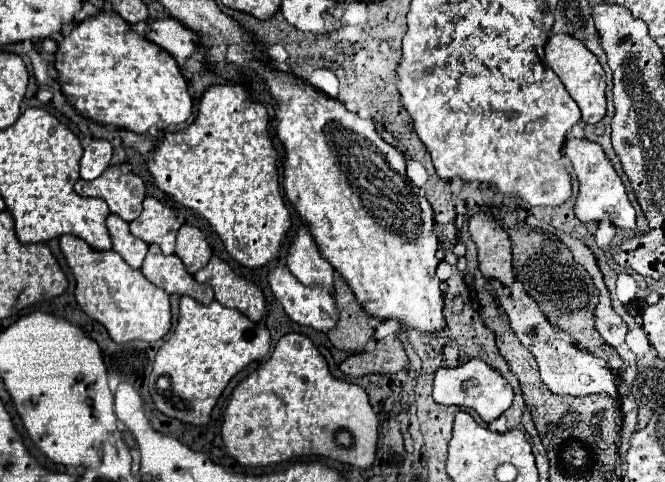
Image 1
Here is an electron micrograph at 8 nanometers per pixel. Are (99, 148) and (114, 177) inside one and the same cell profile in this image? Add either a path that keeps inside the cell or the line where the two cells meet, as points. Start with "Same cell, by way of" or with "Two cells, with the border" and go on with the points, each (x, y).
Two cells, with the border (81, 178), (85, 179), (86, 181), (93, 181), (94, 179), (100, 178), (108, 170), (108, 167), (111, 166)

